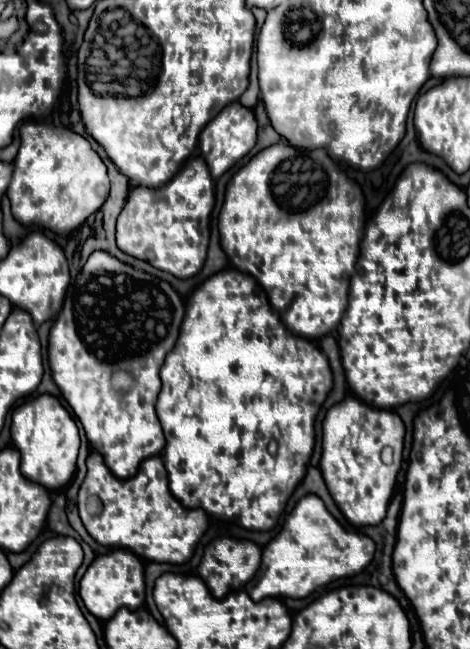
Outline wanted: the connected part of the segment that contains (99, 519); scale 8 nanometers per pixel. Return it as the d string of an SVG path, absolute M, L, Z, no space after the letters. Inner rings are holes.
M91 452L87 458L87 476L79 488L77 508L89 536L99 544L127 548L143 560L169 564L187 562L209 524L207 512L203 508L187 510L183 504L179 504L179 500L171 496L167 470L159 456L143 460L137 476L119 480L109 472L103 456L99 452ZM89 496L97 496L103 506L97 514L87 510Z

